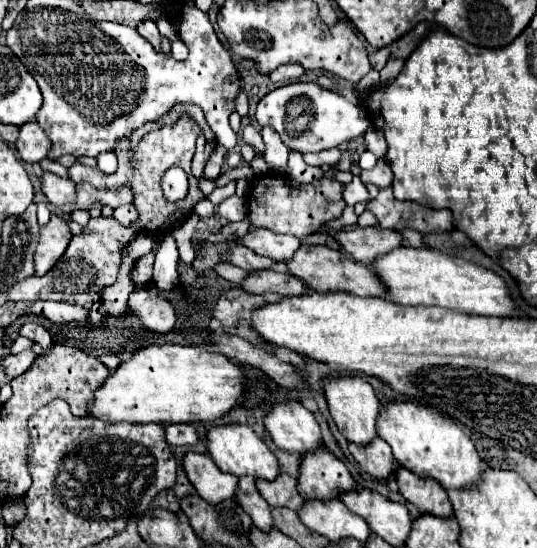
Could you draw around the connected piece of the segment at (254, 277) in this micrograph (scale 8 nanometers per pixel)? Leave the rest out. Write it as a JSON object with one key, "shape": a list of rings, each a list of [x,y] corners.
{"shape":[[[254,271],[248,275],[240,287],[248,293],[278,293],[278,295],[304,295],[308,291],[308,285],[300,281],[292,273],[280,273],[280,271]]]}

